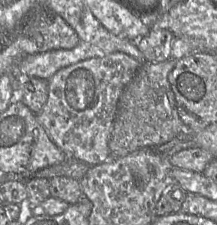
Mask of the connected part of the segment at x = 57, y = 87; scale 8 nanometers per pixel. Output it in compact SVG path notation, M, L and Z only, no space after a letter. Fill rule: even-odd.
M114 52L61 68L48 80L47 102L35 115L50 140L67 158L75 158L90 166L110 159L108 142L117 104L140 66L133 57Z

